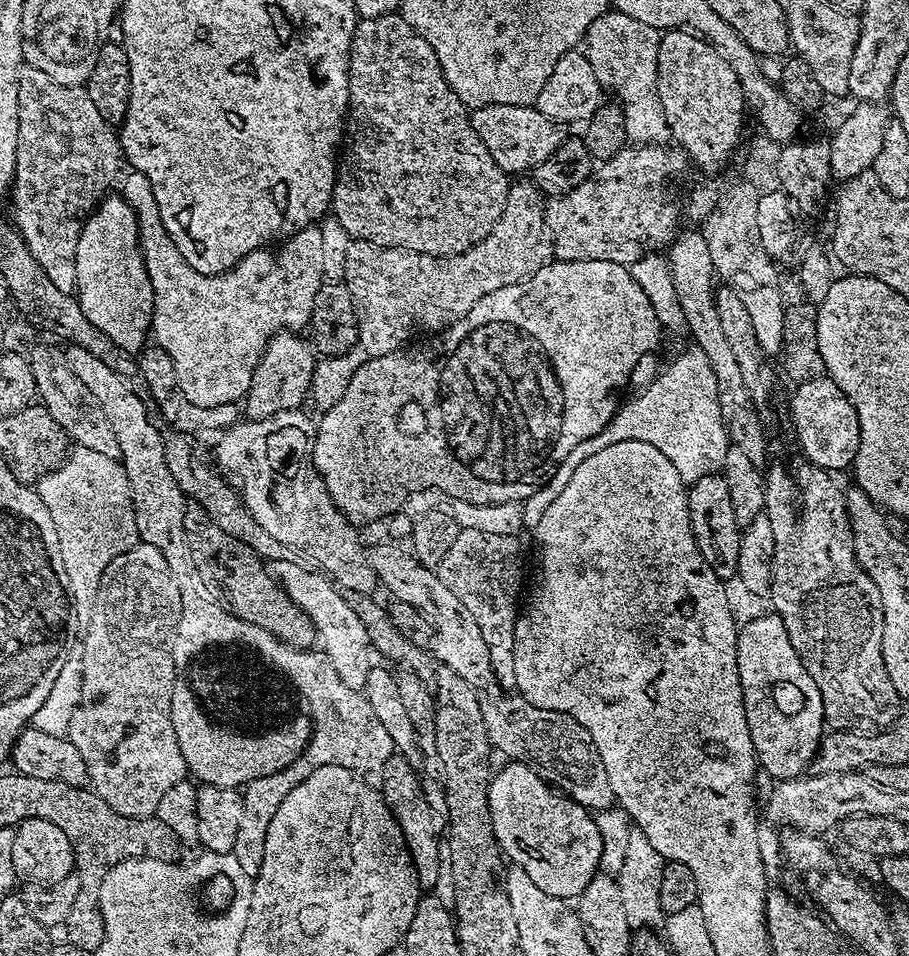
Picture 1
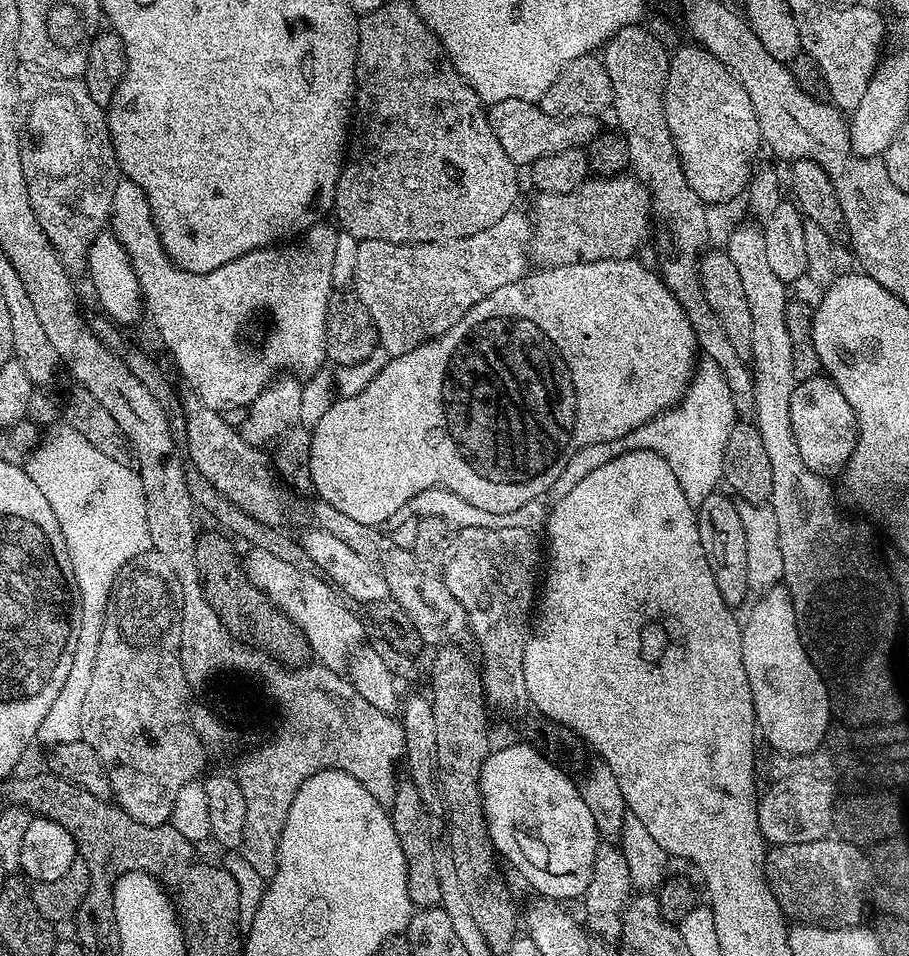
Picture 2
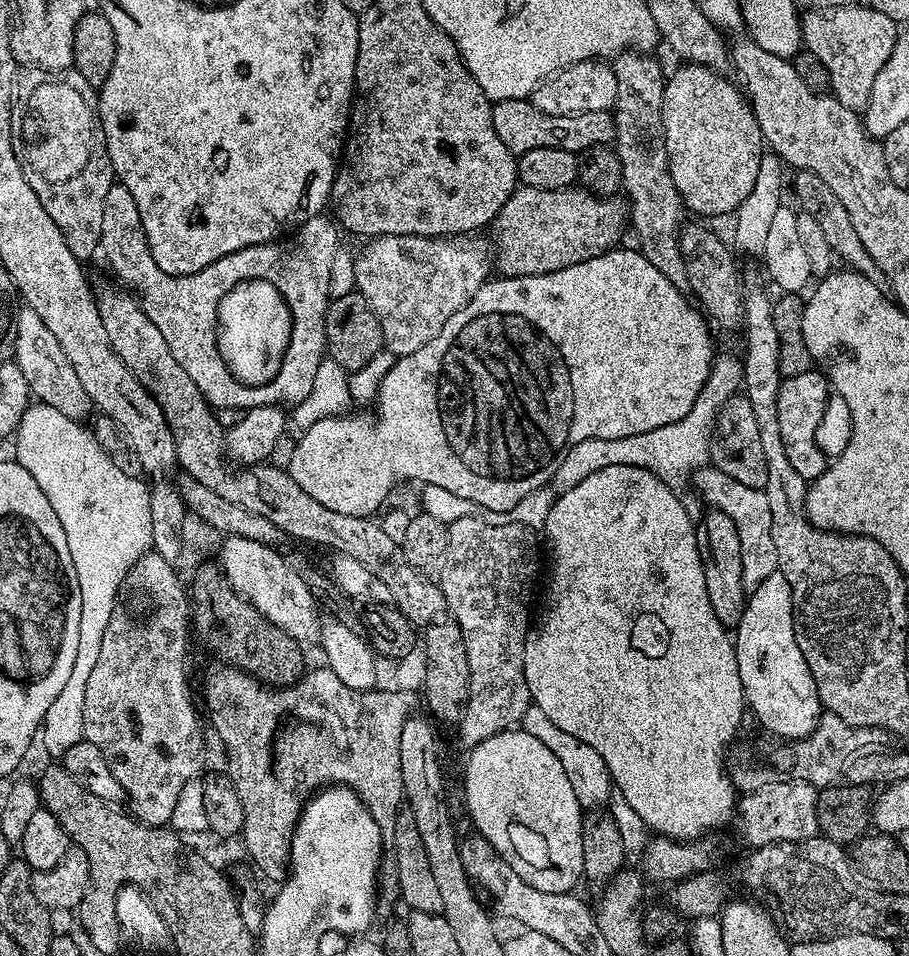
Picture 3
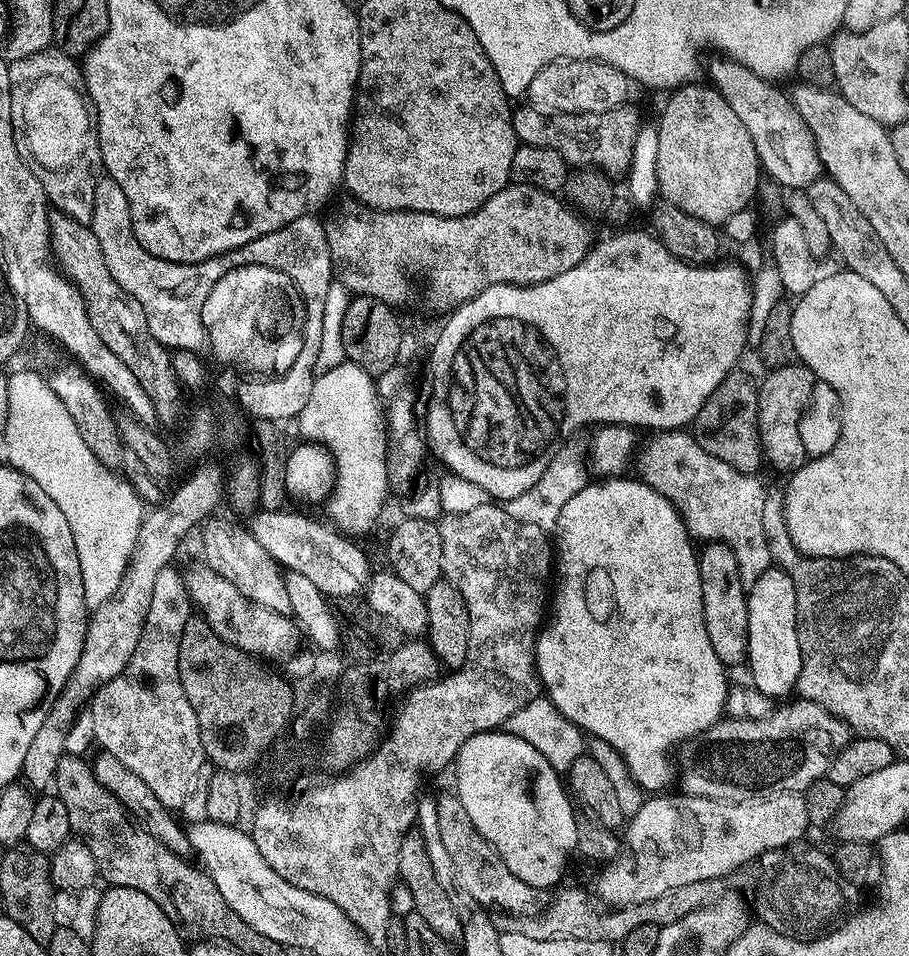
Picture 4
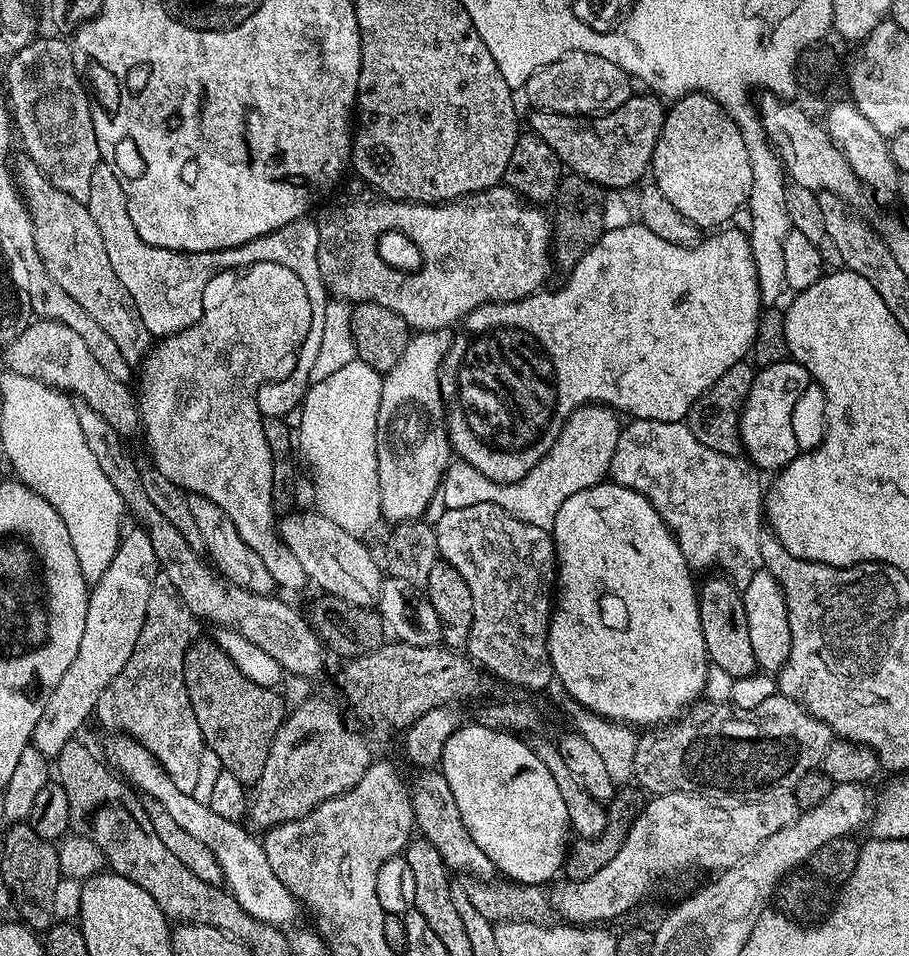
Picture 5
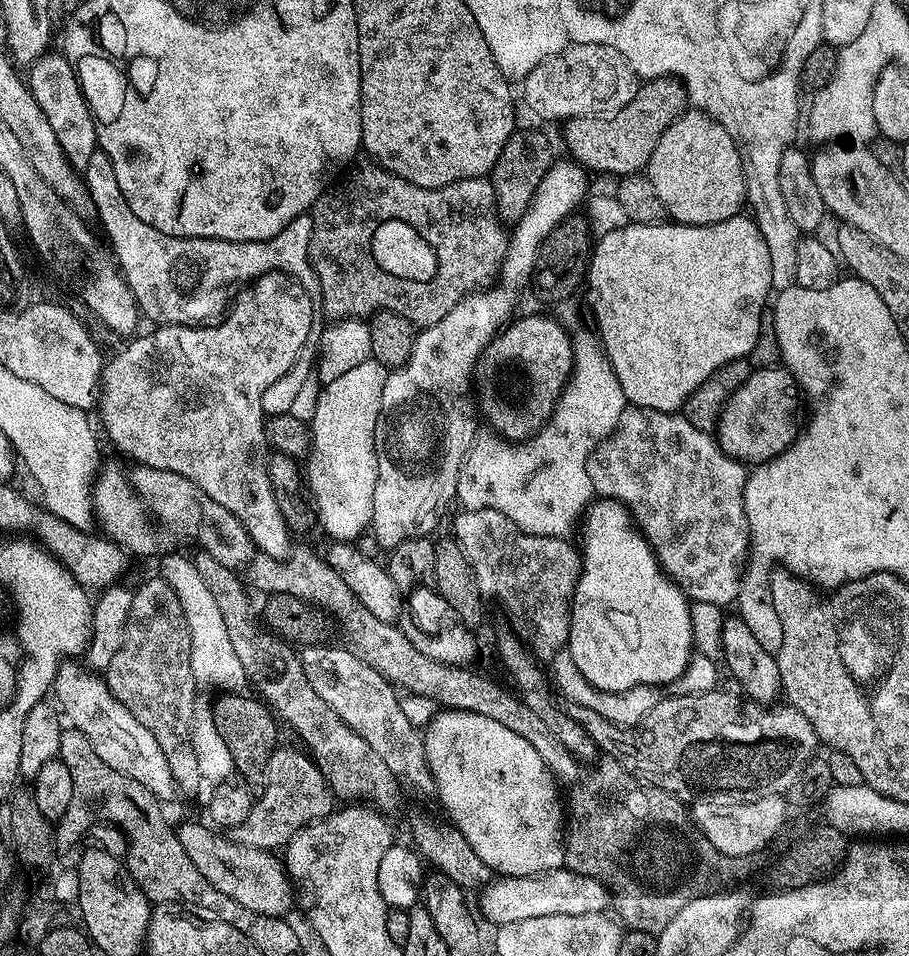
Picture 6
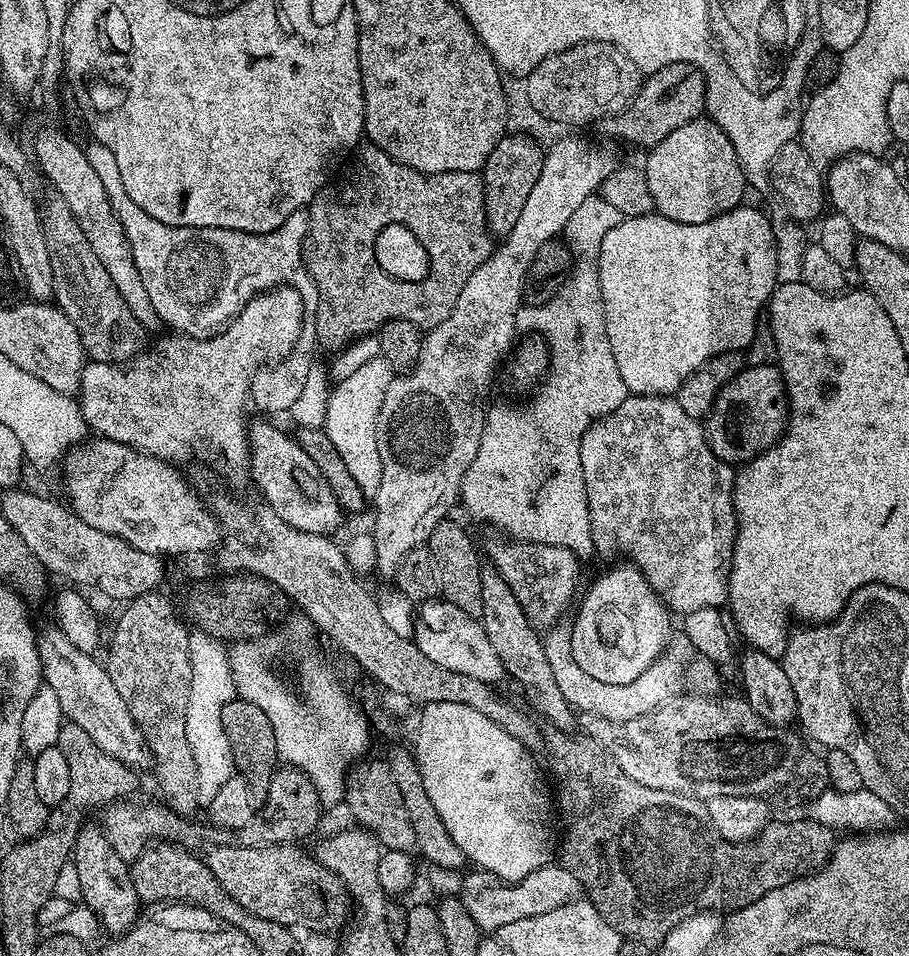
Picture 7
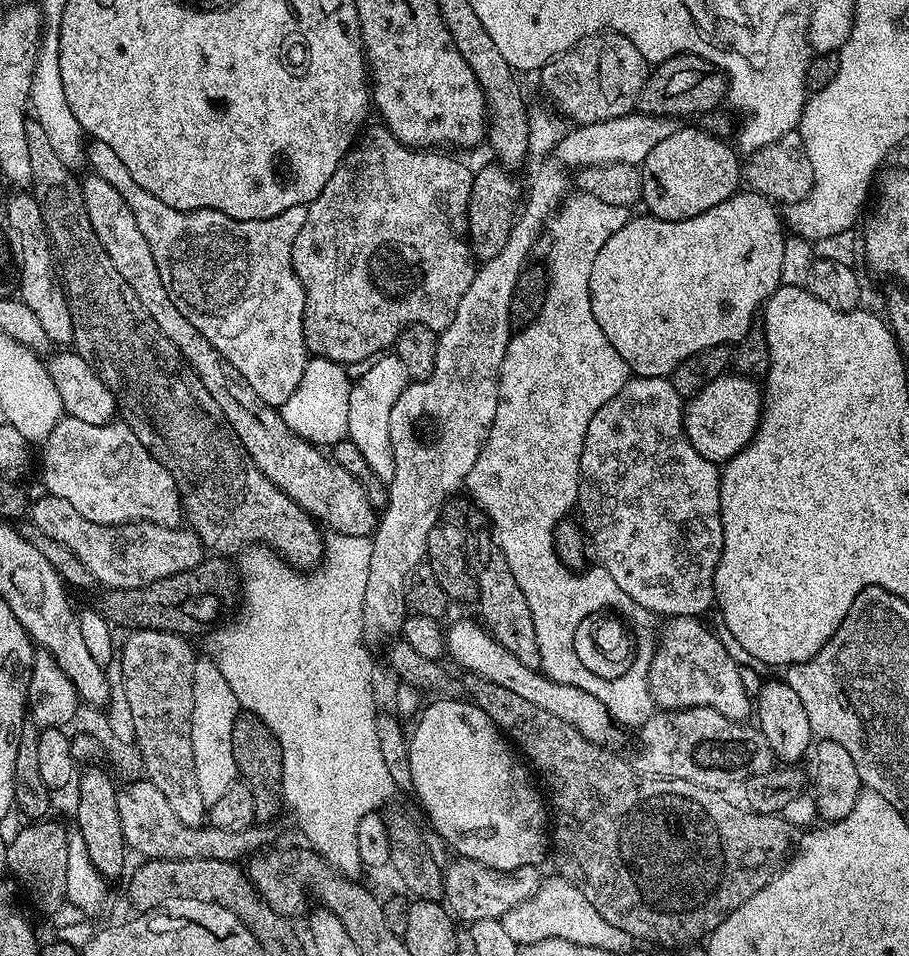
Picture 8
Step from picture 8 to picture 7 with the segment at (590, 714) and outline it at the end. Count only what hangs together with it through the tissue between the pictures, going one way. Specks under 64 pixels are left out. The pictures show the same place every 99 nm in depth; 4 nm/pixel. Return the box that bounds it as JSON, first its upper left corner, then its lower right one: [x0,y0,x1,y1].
[414,598,505,686]

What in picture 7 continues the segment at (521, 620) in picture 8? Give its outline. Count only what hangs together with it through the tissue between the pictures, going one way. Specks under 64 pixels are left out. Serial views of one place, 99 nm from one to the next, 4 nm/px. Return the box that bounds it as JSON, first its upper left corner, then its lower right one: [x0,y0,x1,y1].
[478,566,578,733]

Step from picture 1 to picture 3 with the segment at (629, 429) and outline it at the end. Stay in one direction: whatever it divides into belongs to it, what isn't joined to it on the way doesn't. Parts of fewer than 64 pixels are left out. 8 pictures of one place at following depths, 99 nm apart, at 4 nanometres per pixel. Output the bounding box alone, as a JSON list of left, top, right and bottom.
[551,355,742,494]

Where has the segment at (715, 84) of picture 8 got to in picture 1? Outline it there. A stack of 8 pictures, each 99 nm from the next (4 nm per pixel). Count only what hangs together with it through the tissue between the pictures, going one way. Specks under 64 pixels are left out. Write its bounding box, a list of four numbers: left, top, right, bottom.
[470,104,566,174]

